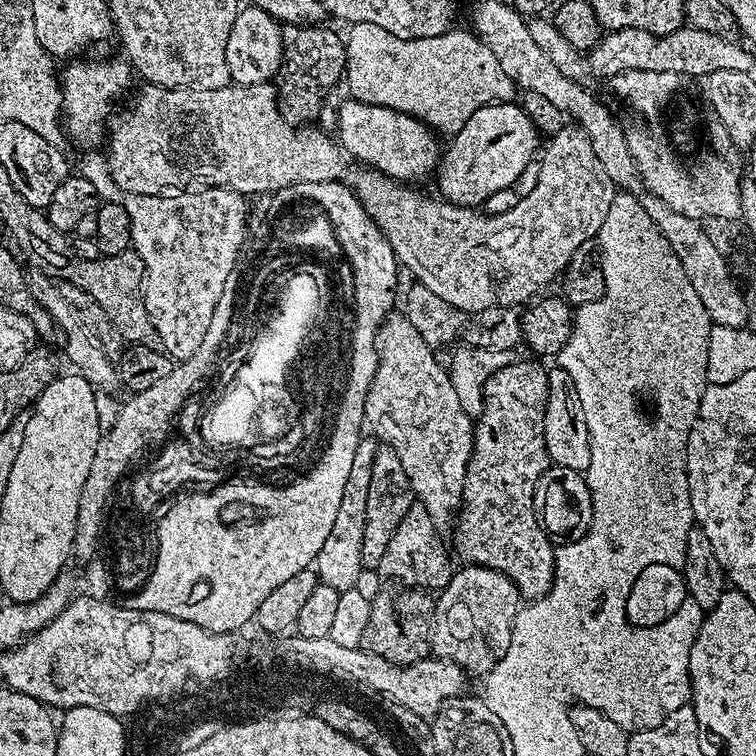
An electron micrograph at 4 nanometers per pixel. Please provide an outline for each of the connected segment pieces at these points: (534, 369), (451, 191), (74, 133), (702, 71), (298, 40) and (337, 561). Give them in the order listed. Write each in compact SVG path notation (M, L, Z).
M517 358L510 366L502 366L502 370L495 372L486 382L484 409L474 424L472 453L464 479L464 496L460 499L460 510L450 532L450 544L455 555L464 559L465 565L502 573L510 578L521 597L530 601L546 595L550 590L556 569L556 553L553 541L541 526L534 510L536 483L550 466L544 437L548 368L535 359L527 359Z
M489 102L470 114L466 126L451 137L449 144L452 145L443 149L438 161L439 195L449 204L476 208L484 205L490 194L512 186L526 164L537 155L542 140L519 103Z
M80 58L72 64L68 69L62 72L62 91L64 93L64 102L62 105L62 118L66 123L66 132L76 144L83 144L86 148L96 148L105 143L106 128L104 132L104 123L108 120L108 115L112 112L112 100L116 100L128 87L132 84L132 76L134 72L131 67L123 59L120 60L84 60L88 58Z
M685 26L674 30L674 34L655 36L646 30L627 28L626 30L608 30L601 35L600 40L587 53L588 65L591 75L611 78L621 76L623 72L630 70L642 70L643 72L673 72L681 78L696 76L703 78L706 74L714 74L714 70L738 70L739 72L752 72L752 56L743 48L743 43L735 40L727 40L718 34L710 34L706 30L698 30L691 26Z
M283 25L282 65L277 75L277 99L280 113L288 124L304 126L320 112L328 92L343 79L347 71L347 45L325 25Z
M361 438L358 442L350 475L346 477L346 486L342 486L342 502L338 502L334 526L330 526L330 535L326 542L322 542L322 550L318 550L316 555L314 567L319 583L334 586L334 590L339 592L357 587L361 583L360 575L365 571L362 566L362 534L366 530L366 494L370 490L370 470L374 470L377 447L377 441L372 438Z

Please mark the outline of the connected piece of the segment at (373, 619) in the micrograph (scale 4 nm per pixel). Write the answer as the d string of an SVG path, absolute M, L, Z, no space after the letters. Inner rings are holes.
M403 586L397 592L380 592L371 597L370 623L366 626L363 647L390 663L414 664L427 657L432 638L434 600L427 591Z

